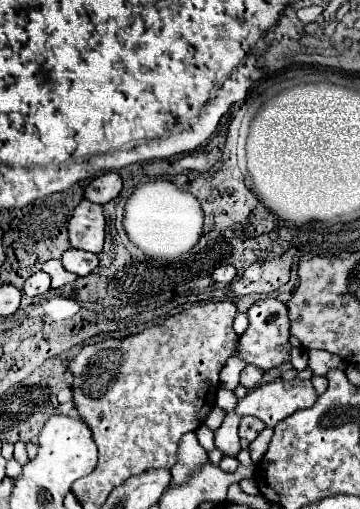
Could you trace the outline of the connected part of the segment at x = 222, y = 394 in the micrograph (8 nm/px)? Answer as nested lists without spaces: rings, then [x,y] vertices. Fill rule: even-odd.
[[[218,389],[218,393],[216,393],[216,405],[218,407],[234,409],[234,401],[236,401],[234,393],[226,393],[226,389]]]

